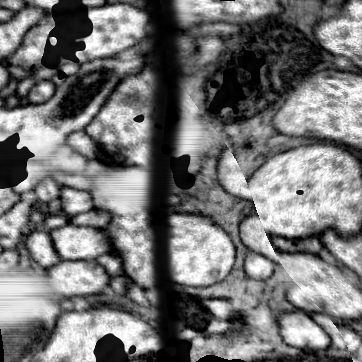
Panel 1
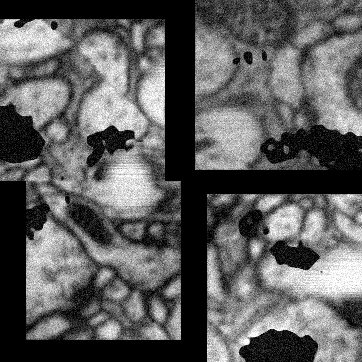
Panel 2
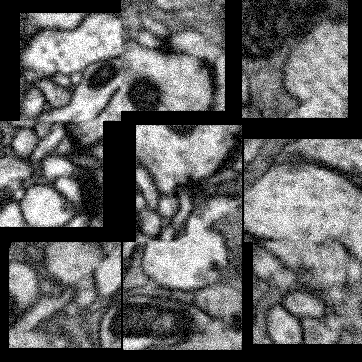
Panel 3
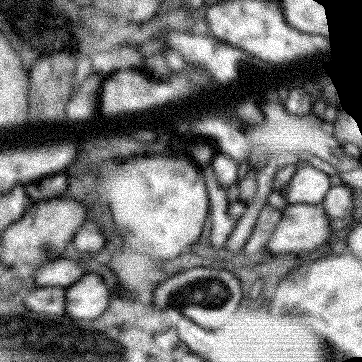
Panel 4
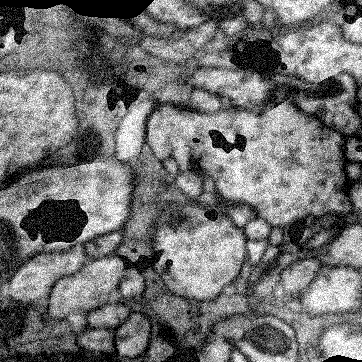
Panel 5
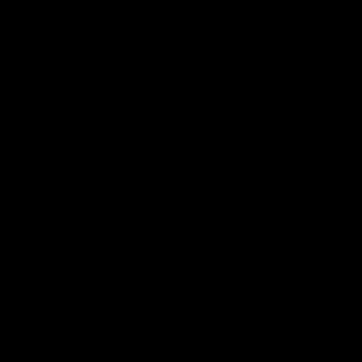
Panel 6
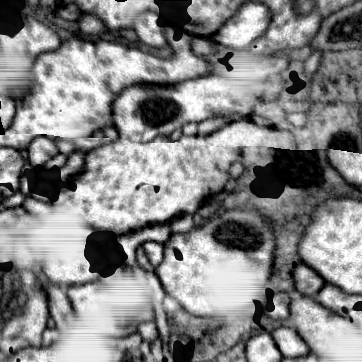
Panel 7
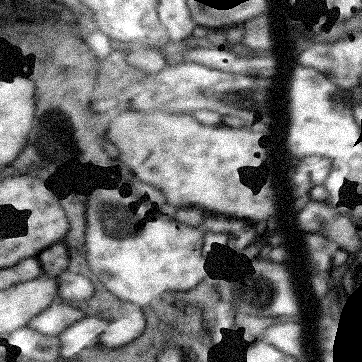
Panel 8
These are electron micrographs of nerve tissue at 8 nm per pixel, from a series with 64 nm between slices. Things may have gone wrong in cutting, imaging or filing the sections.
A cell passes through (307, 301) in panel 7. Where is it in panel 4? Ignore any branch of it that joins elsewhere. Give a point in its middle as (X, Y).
(41, 236)

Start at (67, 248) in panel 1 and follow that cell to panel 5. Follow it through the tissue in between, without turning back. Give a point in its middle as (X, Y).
(358, 246)

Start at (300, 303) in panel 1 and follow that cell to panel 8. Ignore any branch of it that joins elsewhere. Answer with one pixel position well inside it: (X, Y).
(59, 315)

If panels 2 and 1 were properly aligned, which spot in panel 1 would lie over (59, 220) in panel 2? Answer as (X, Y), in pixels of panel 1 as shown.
(133, 83)

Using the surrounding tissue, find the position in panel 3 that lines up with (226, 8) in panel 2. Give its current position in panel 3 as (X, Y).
(288, 16)

